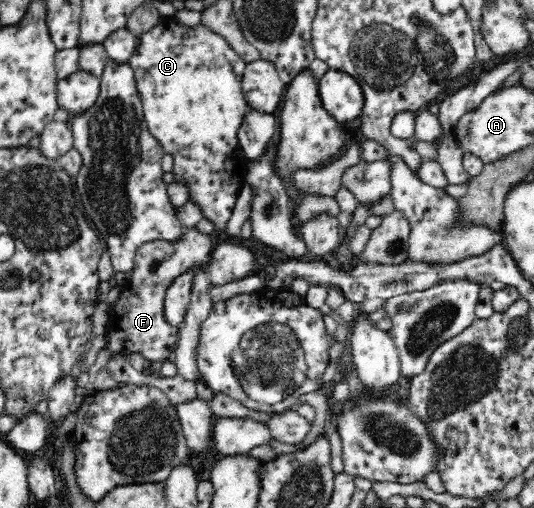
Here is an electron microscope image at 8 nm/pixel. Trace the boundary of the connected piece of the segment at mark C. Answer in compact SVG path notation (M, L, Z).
M161 17L159 23L157 23L153 29L140 35L140 39L141 41L139 41L136 52L131 59L128 59L128 61L133 68L137 88L139 94L142 96L143 112L145 112L145 120L147 120L149 131L157 138L157 140L159 140L165 153L169 153L173 157L174 167L172 172L174 173L174 181L177 183L185 183L189 189L189 199L195 200L197 204L203 206L205 218L209 219L214 225L213 232L223 232L223 234L226 234L226 228L228 227L228 222L232 216L232 209L235 205L238 189L242 186L242 183L246 181L248 164L246 157L240 150L237 137L237 132L245 112L251 110L250 105L245 100L242 89L242 75L246 66L246 61L229 45L226 38L220 36L218 33L213 32L211 29L201 24L197 27L186 27L182 22L178 22L172 17Z

